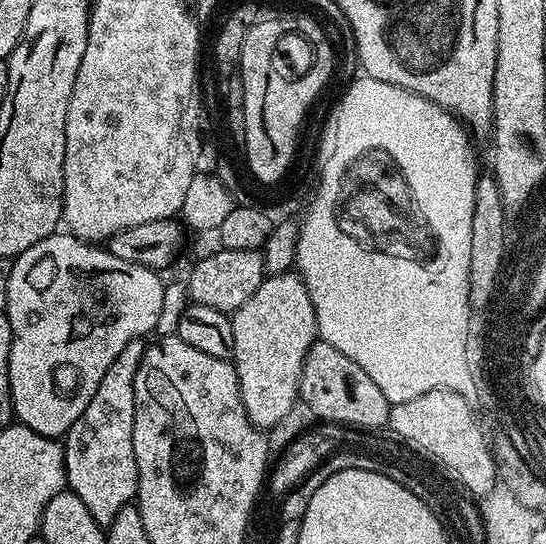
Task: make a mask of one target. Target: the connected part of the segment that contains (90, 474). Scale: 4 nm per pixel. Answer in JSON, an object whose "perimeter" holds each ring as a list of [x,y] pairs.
{"perimeter":[[[133,339],[124,345],[124,353],[112,361],[112,366],[104,373],[100,386],[96,388],[96,397],[88,401],[88,409],[64,436],[66,449],[66,485],[69,490],[84,501],[88,513],[96,521],[109,525],[138,494],[138,470],[136,453],[132,449],[132,429],[134,428],[134,382],[136,369],[140,361],[144,343],[142,339]]]}

